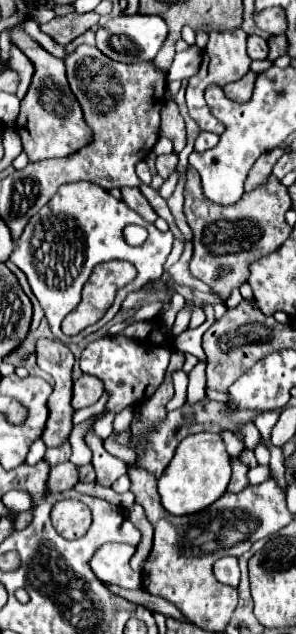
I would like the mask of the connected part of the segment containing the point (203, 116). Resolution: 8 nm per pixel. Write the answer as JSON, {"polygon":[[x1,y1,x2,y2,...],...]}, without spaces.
{"polygon":[[235,29,235,31,225,31,225,33,209,33,209,43,207,47,203,49,203,63,201,63,201,69,189,79,189,85,187,85,187,91,185,91,185,101,187,101,187,109,189,109,189,115,191,119,201,127,201,131,211,131,211,133,217,133,221,135,225,131,223,123,217,121,209,109,207,109,207,103,203,99,203,91,207,89,207,85,227,85,227,83,233,83,233,81,239,81,247,71,249,71,249,65,251,65,251,59,249,55,245,53,245,41,247,41,247,35,241,31,241,29]]}

